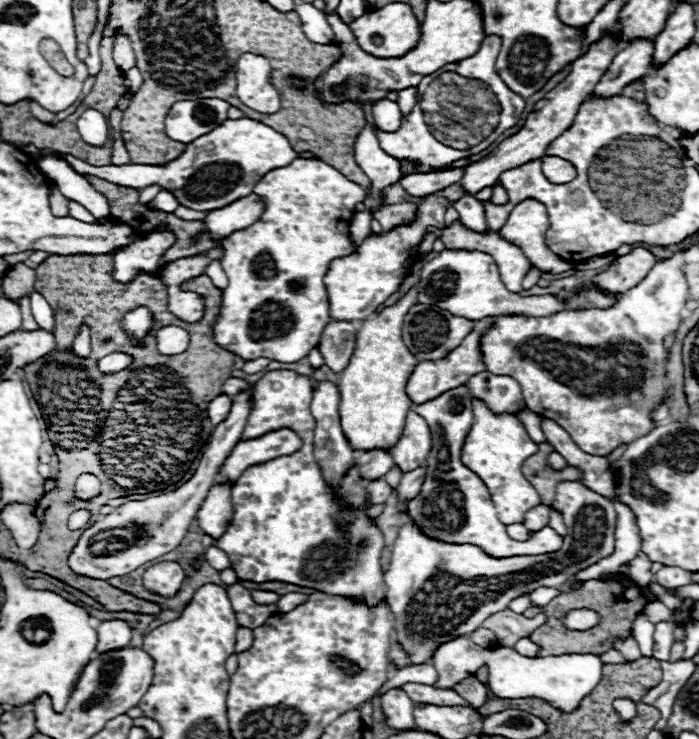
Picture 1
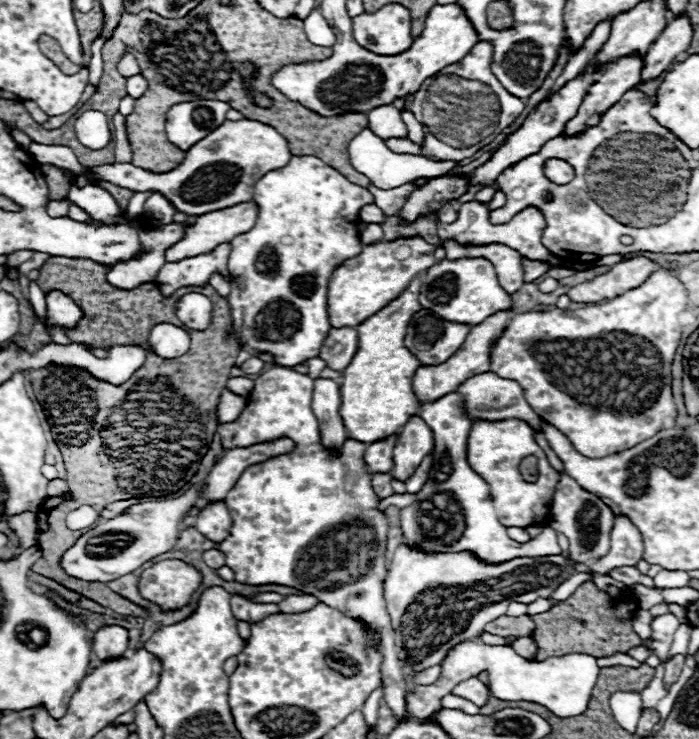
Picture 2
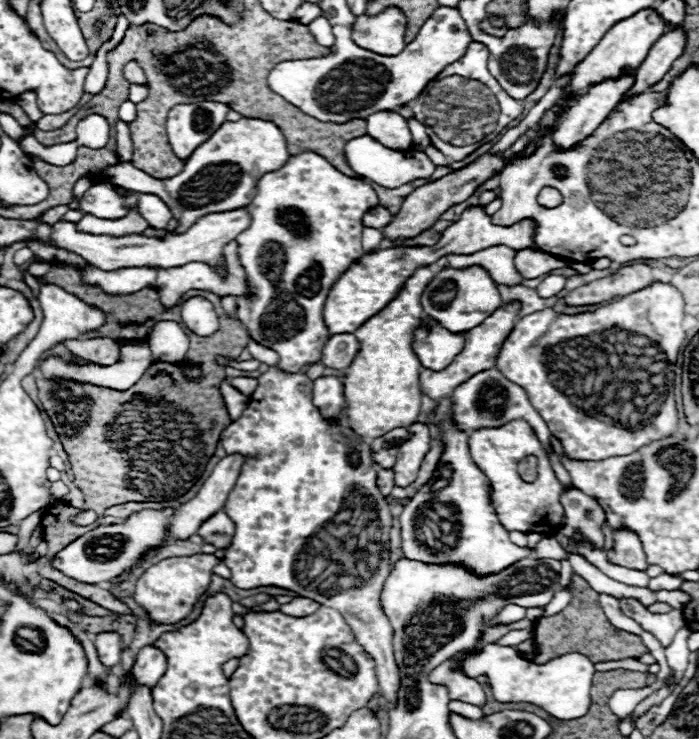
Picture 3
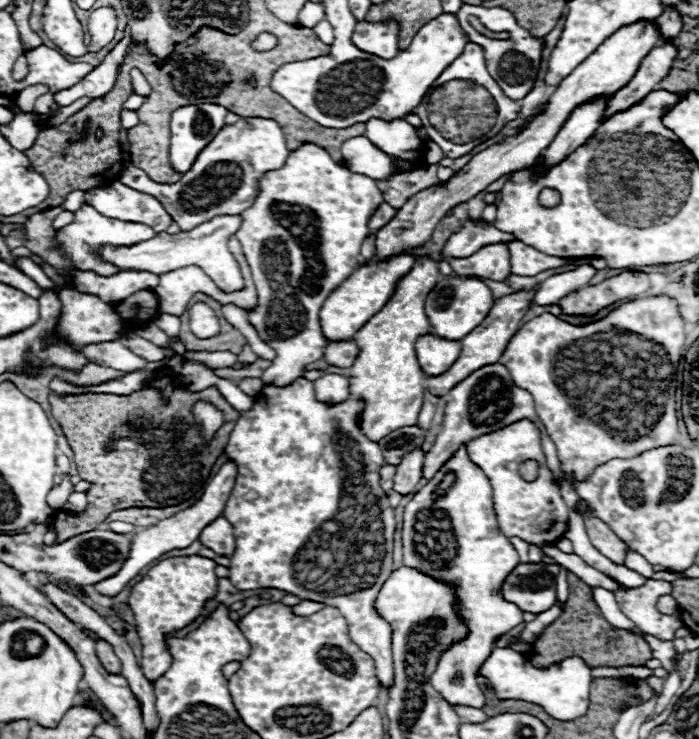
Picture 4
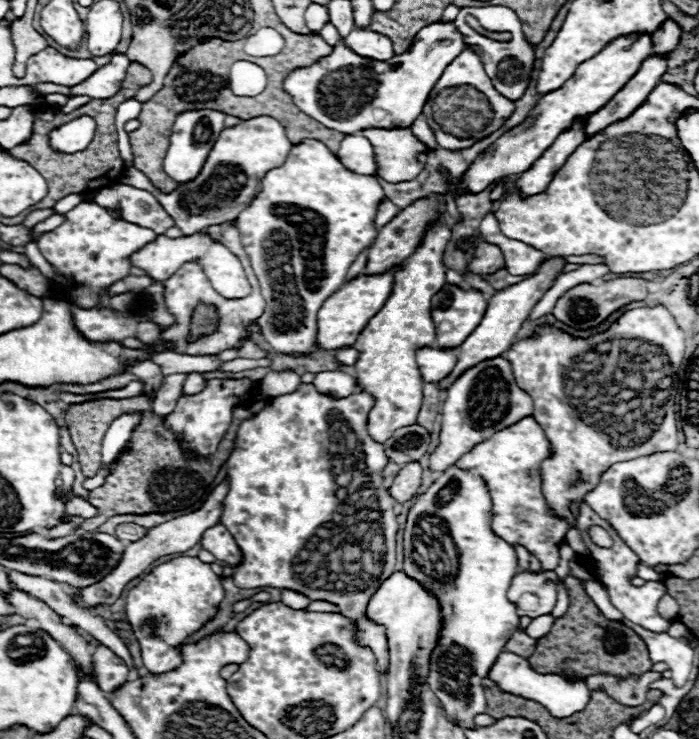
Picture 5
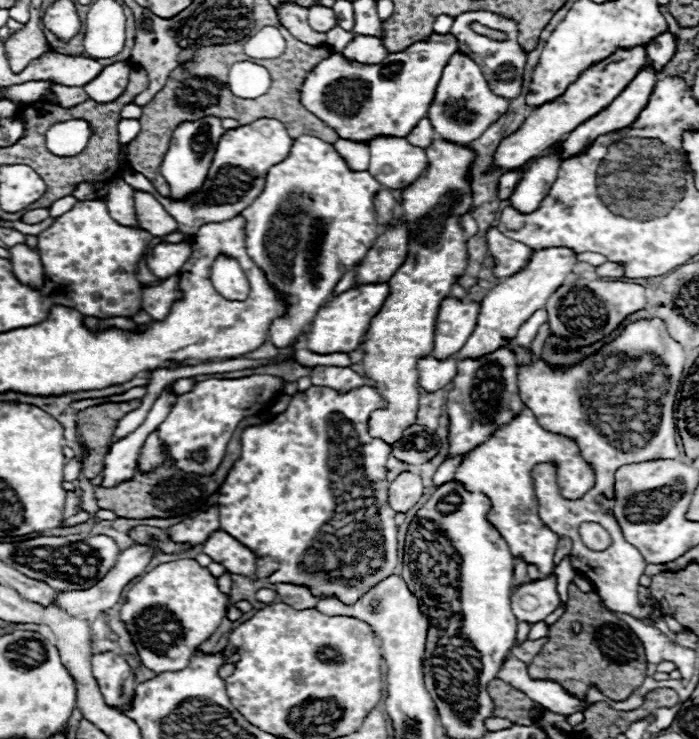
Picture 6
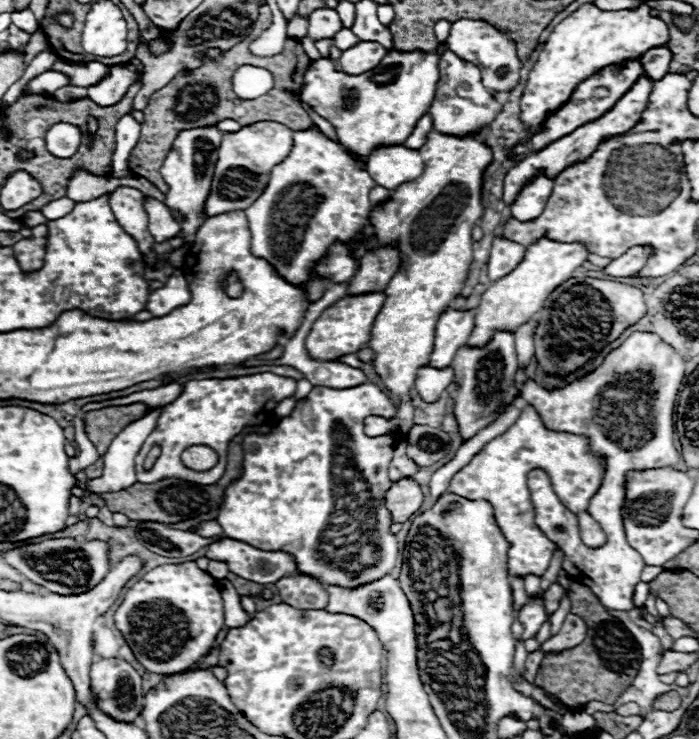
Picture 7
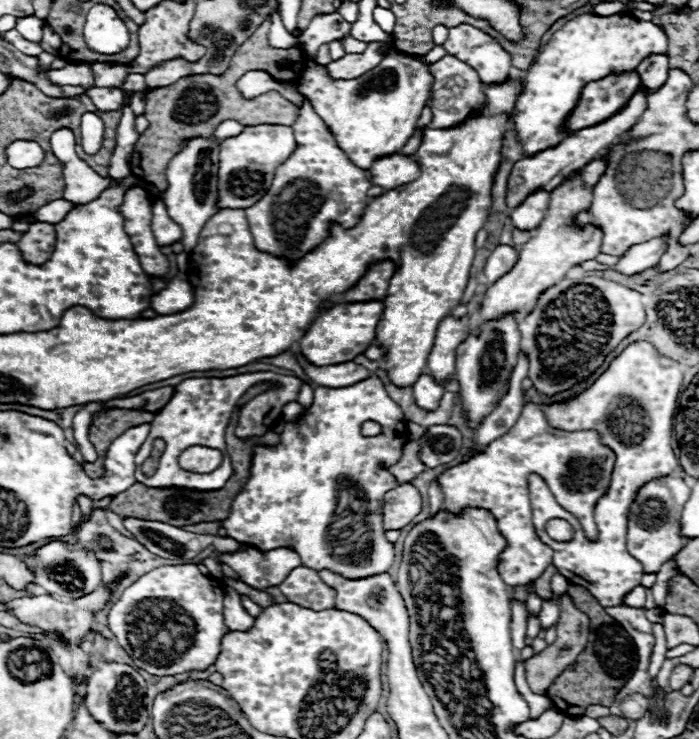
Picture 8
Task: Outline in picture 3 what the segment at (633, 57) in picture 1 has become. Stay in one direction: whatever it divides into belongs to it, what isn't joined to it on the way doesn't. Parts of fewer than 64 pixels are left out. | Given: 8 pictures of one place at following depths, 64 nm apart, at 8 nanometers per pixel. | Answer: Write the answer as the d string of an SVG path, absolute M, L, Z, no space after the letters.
M624 72L620 78L606 78L604 82L588 88L588 92L584 96L580 96L580 100L564 114L558 132L552 136L556 140L556 144L560 144L560 148L568 150L572 148L572 144L588 138L592 134L592 130L598 128L600 122L606 120L608 112L612 112L612 108L616 108L616 104L622 100L624 92L628 92L634 86L634 72Z

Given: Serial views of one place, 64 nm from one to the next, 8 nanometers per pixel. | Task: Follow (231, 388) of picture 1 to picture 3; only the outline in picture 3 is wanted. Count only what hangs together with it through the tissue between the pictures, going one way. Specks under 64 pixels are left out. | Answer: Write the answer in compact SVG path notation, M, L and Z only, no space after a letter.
M232 378L232 380L228 380L238 392L242 392L242 394L246 394L246 396L250 396L252 392L254 392L254 388L256 388L256 378Z

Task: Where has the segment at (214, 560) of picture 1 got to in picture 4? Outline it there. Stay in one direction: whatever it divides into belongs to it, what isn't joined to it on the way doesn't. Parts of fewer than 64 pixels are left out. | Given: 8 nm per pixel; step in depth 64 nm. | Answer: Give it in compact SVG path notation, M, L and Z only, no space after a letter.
M178 556L168 558L152 566L144 578L132 588L128 604L132 606L138 618L138 634L142 638L142 674L154 682L160 678L172 664L172 656L166 650L166 634L180 630L194 622L204 608L204 602L216 594L216 562L204 556Z

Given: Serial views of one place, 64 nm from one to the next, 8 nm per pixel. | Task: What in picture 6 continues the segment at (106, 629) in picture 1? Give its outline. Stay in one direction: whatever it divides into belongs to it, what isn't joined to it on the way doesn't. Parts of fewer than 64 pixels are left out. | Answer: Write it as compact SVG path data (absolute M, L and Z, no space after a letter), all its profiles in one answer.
M100 652L92 656L92 674L96 676L98 688L108 700L108 706L128 706L134 694L132 668L128 662L114 652Z

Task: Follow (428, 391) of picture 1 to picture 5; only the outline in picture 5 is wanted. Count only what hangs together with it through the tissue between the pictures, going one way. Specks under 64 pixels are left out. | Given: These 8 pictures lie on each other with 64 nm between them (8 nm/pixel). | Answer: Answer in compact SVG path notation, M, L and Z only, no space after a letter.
M564 258L546 260L546 262L542 264L542 268L540 268L536 274L532 274L530 278L526 278L526 280L522 280L522 282L510 286L510 288L498 290L498 292L488 300L488 308L486 308L484 320L476 326L476 330L474 330L474 332L460 344L460 348L456 350L458 362L456 362L454 370L450 372L450 376L446 376L444 380L436 382L436 388L438 388L438 390L448 390L450 384L452 384L464 370L468 370L468 368L472 368L472 366L476 366L476 364L480 364L480 362L484 362L484 360L492 360L492 358L504 354L504 352L514 344L516 334L518 334L522 322L530 316L530 312L532 312L536 300L540 300L540 296L552 286L552 280L560 274L558 270L560 270L564 264L566 264Z

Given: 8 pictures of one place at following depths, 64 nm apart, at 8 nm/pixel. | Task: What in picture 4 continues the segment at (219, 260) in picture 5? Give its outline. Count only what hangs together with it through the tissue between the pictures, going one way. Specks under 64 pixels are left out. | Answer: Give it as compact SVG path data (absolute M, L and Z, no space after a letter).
M240 214L236 216L216 216L200 226L196 226L190 232L178 232L178 234L166 234L160 232L150 240L132 244L132 246L112 246L106 244L102 248L100 258L118 266L118 268L130 268L130 270L148 270L152 274L164 274L188 264L196 264L202 266L204 272L208 272L208 276L212 276L212 280L216 280L216 284L220 284L220 288L224 288L226 292L232 292L236 288L242 288L242 276L240 276L240 268L236 264L236 260L232 258L232 254L228 252L226 244L228 238L232 234L238 232L242 224Z

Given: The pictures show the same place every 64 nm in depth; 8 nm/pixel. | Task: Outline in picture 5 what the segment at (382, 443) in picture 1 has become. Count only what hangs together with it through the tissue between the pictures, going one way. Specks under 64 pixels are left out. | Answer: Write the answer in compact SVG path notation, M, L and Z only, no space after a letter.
M430 228L422 246L408 258L404 270L396 274L392 296L386 300L384 308L368 322L360 332L354 348L360 352L354 364L358 390L374 396L374 406L368 412L366 430L376 442L388 440L396 428L416 424L422 406L422 374L416 364L416 348L420 344L436 344L434 322L430 316L430 298L444 286L444 264L442 252L450 242L450 228Z

